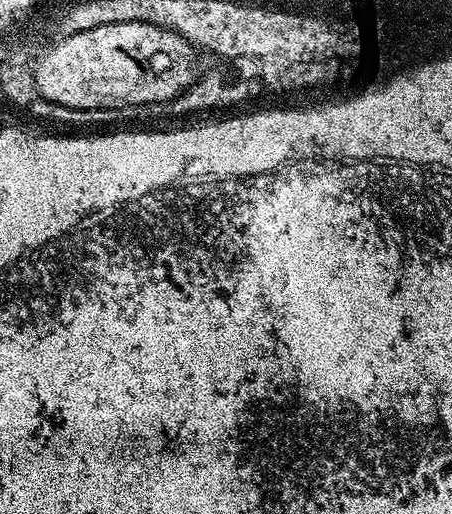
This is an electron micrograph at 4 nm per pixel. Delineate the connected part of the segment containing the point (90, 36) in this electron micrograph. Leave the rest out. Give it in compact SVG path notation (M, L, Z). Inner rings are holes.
M116 23L104 24L103 27L92 28L91 31L76 32L75 34L68 34L59 37L59 42L54 42L45 47L41 53L38 54L36 61L33 63L32 77L34 80L34 90L37 97L47 98L47 103L54 103L58 106L72 110L115 110L123 112L129 106L143 106L149 108L155 104L165 104L173 102L183 97L183 91L189 89L190 86L195 85L196 73L194 74L194 53L195 47L191 45L188 39L176 33L176 31L166 30L163 27L157 27L156 24L150 23Z

